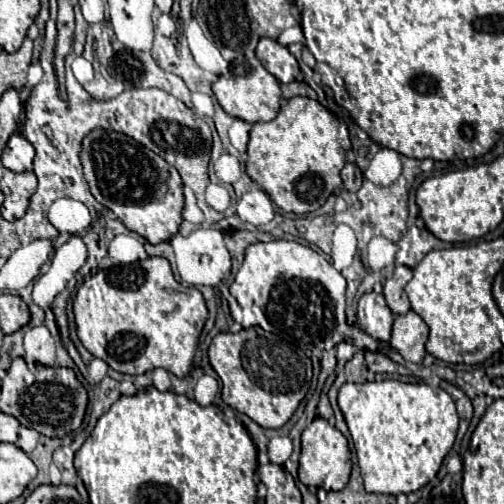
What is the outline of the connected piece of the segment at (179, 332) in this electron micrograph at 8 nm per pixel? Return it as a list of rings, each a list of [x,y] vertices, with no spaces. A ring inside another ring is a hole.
[[[147,257],[145,261],[129,263],[127,267],[117,265],[113,269],[95,273],[77,289],[77,295],[73,299],[73,313],[77,323],[77,335],[83,347],[95,357],[103,359],[111,369],[125,375],[141,375],[145,371],[163,367],[177,377],[189,375],[197,341],[208,317],[201,291],[193,289],[191,293],[187,287],[179,285],[173,277],[169,261],[163,257]]]

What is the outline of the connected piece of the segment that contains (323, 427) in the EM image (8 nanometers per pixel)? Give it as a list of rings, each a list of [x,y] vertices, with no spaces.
[[[315,417],[301,435],[301,457],[299,457],[299,481],[307,487],[323,487],[325,491],[341,491],[351,473],[351,449],[343,433],[329,425],[325,419]]]

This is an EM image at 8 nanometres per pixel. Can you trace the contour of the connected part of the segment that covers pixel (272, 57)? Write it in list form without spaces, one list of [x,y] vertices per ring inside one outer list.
[[[263,37],[257,45],[257,59],[261,65],[279,81],[279,83],[291,83],[297,81],[301,75],[301,69],[297,65],[297,59],[289,53],[287,47],[279,45],[273,39]]]

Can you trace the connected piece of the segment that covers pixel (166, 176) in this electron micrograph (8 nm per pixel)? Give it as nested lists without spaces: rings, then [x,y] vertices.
[[[95,129],[95,133],[83,139],[81,161],[93,197],[111,209],[129,231],[145,237],[153,245],[169,241],[179,231],[185,209],[183,181],[177,169],[155,157],[151,149],[143,149],[131,137],[123,137],[123,133]]]

